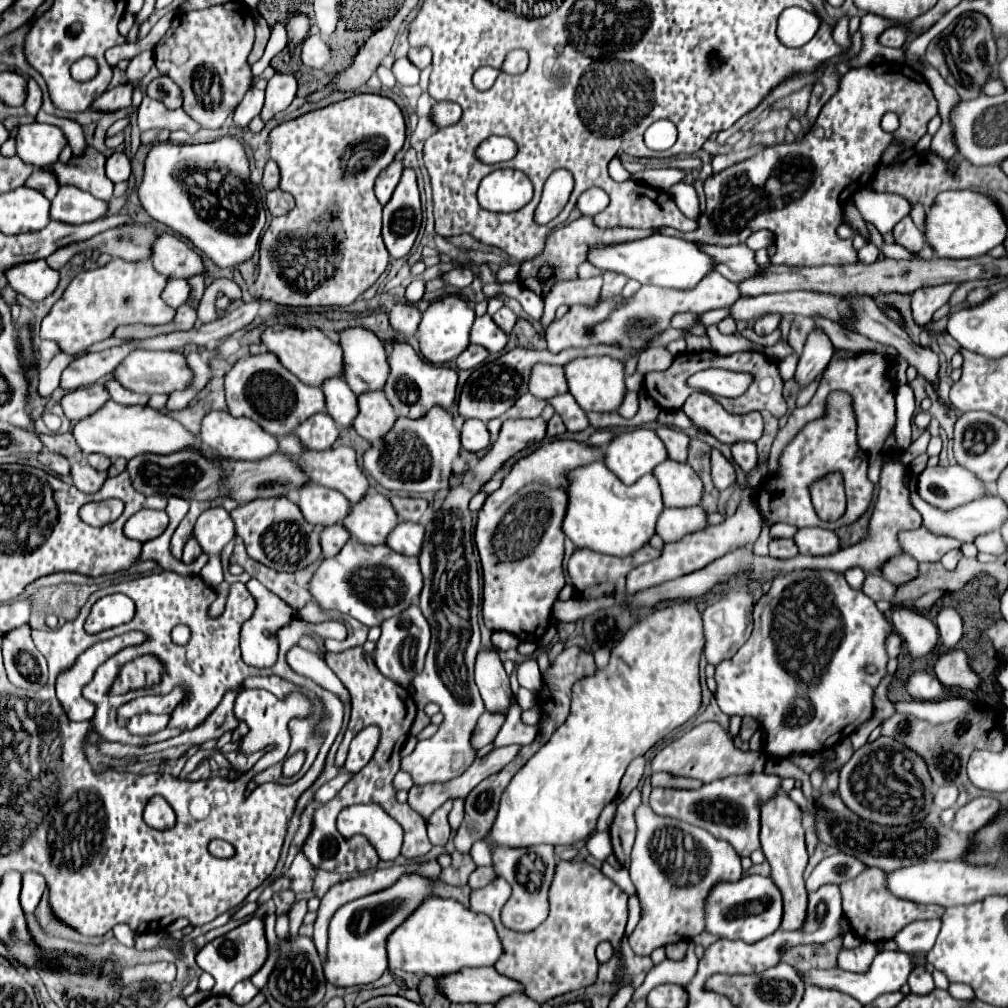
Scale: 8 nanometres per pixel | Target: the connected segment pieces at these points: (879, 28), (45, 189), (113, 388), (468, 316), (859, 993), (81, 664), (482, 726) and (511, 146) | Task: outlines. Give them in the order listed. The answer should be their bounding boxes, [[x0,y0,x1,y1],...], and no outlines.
[[850,15,898,67],[26,167,60,199],[104,379,148,405],[418,295,474,365],[802,951,914,1005],[56,633,144,721],[472,707,510,749],[476,137,516,163]]

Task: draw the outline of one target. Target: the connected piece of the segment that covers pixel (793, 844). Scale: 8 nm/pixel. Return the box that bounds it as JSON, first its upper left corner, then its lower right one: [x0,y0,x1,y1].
[760,793,808,929]

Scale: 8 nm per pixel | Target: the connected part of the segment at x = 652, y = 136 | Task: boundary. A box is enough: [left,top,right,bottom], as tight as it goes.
[644,119,677,151]

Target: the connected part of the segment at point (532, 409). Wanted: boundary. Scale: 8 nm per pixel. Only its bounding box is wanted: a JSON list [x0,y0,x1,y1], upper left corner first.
[508,393,546,419]

